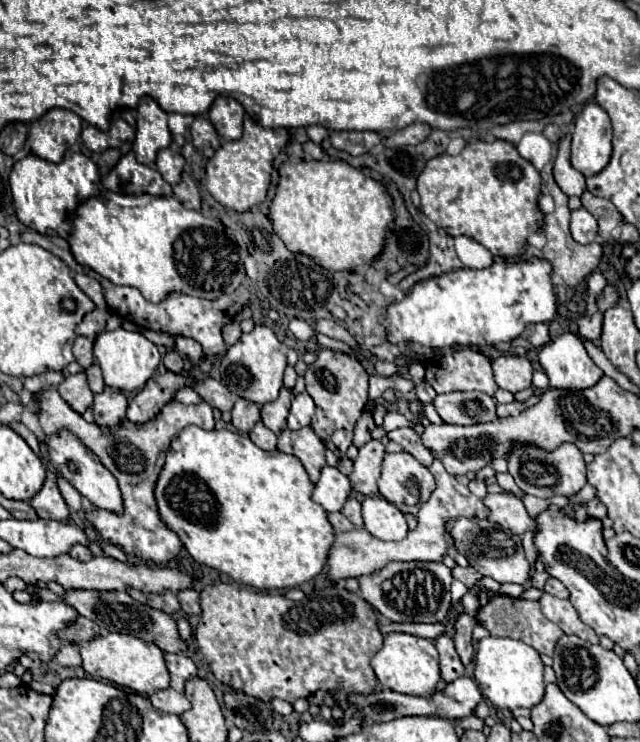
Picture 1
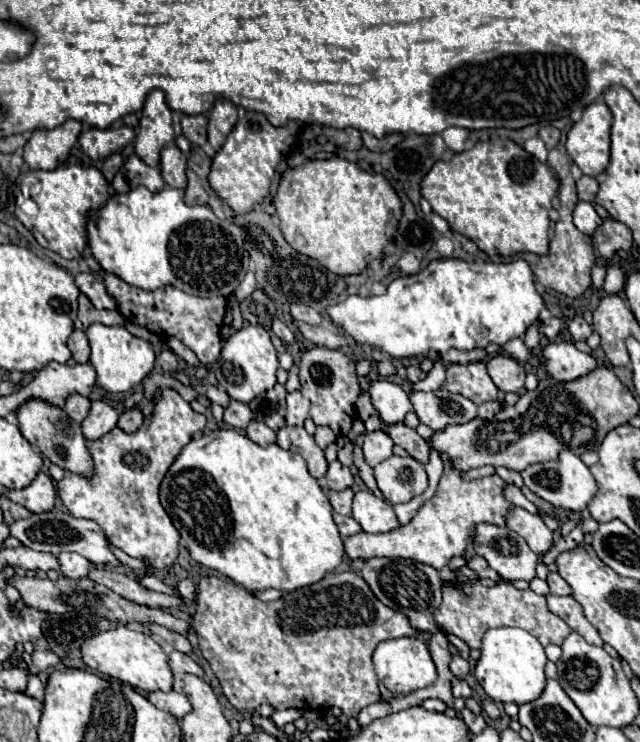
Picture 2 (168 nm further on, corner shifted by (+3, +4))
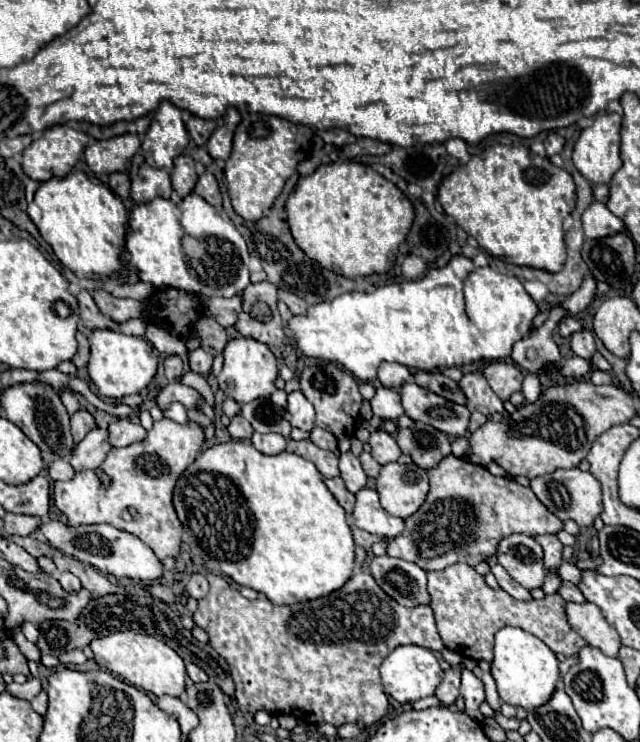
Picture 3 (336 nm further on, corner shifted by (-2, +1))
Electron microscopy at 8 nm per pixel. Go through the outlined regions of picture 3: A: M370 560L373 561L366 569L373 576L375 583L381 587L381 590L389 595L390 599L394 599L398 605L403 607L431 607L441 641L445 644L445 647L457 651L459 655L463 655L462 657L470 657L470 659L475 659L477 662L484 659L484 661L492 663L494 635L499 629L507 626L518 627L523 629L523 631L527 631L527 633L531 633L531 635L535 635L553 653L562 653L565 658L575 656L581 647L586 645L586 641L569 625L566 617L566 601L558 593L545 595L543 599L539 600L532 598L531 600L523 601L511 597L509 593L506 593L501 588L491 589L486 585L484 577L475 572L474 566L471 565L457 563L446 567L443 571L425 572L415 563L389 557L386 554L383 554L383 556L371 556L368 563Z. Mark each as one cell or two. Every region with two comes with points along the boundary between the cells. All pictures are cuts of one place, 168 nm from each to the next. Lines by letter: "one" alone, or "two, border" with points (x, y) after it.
A: two, border (427, 572), (427, 589), (429, 605)

